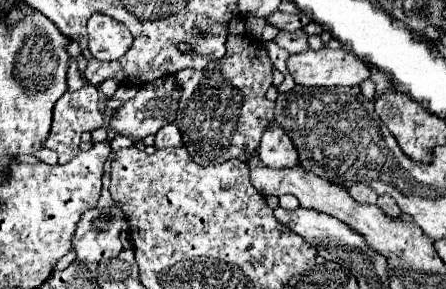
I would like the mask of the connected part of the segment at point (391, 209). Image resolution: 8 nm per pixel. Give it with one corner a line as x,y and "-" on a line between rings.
380,195
378,201
376,201
376,205
378,205
386,215
390,215
390,217
400,217
400,215
402,215
402,213
400,213
400,207
396,205
396,201
392,201
392,197
388,197
388,195

